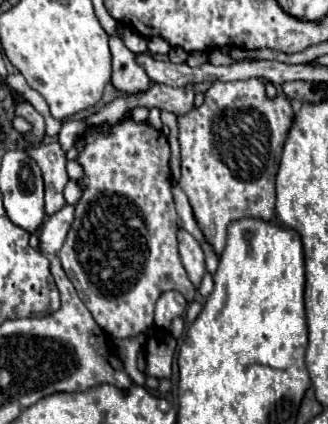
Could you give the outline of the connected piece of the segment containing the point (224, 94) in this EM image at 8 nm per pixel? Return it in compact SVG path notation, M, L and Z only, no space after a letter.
M259 78L213 82L203 106L179 116L181 180L199 228L217 254L223 252L225 232L239 218L275 218L275 176L279 156L293 118L285 94L269 98Z

